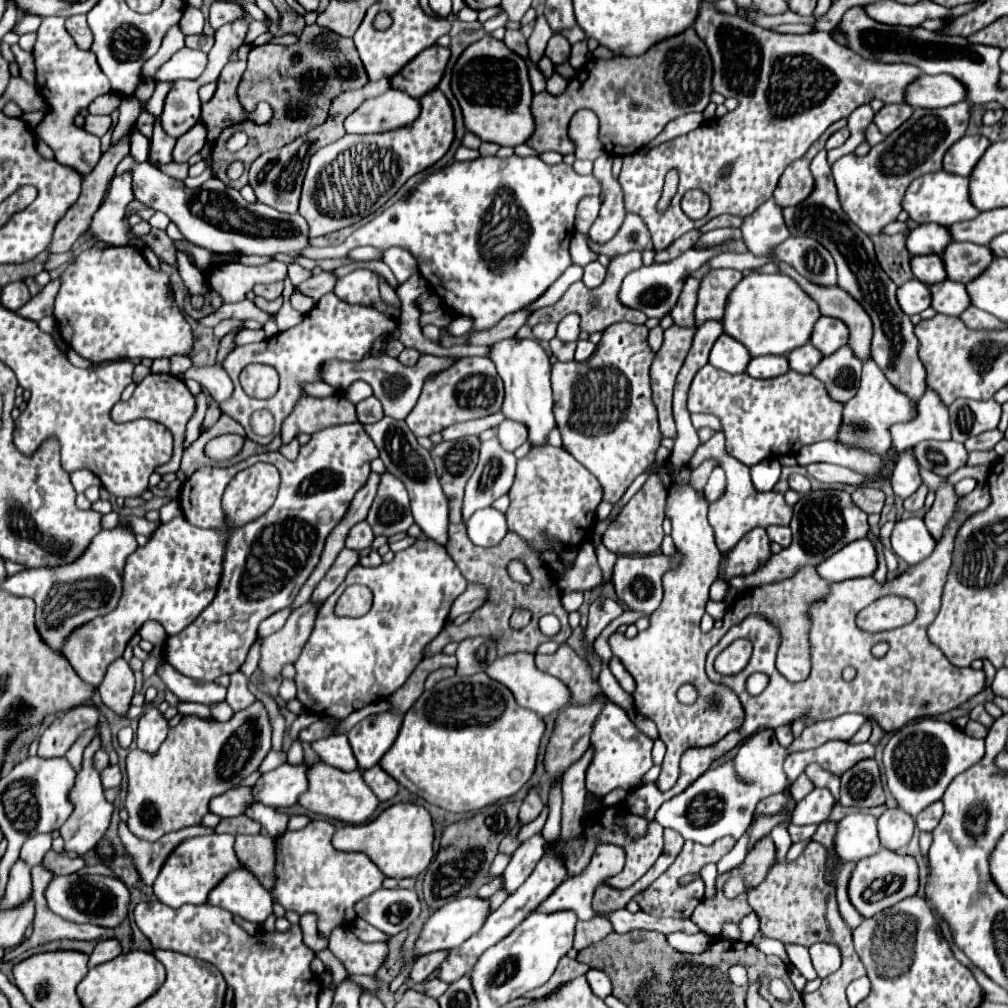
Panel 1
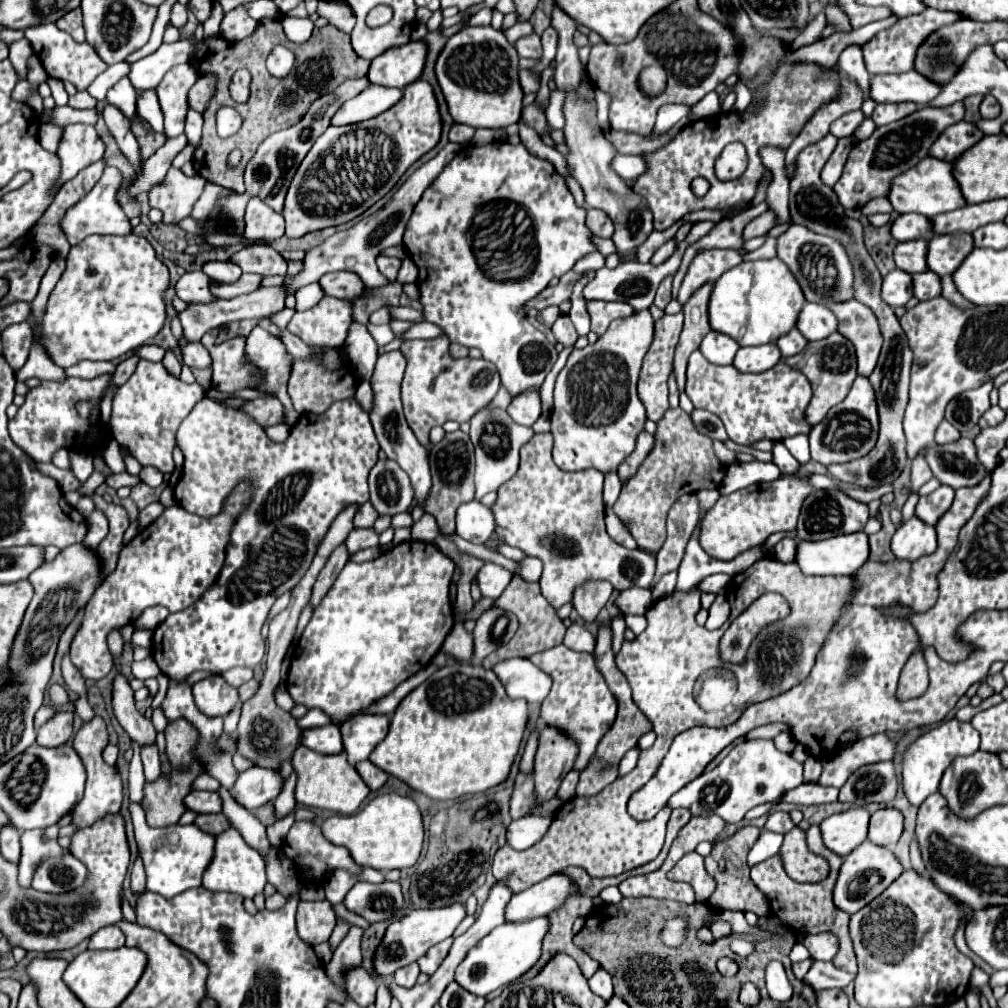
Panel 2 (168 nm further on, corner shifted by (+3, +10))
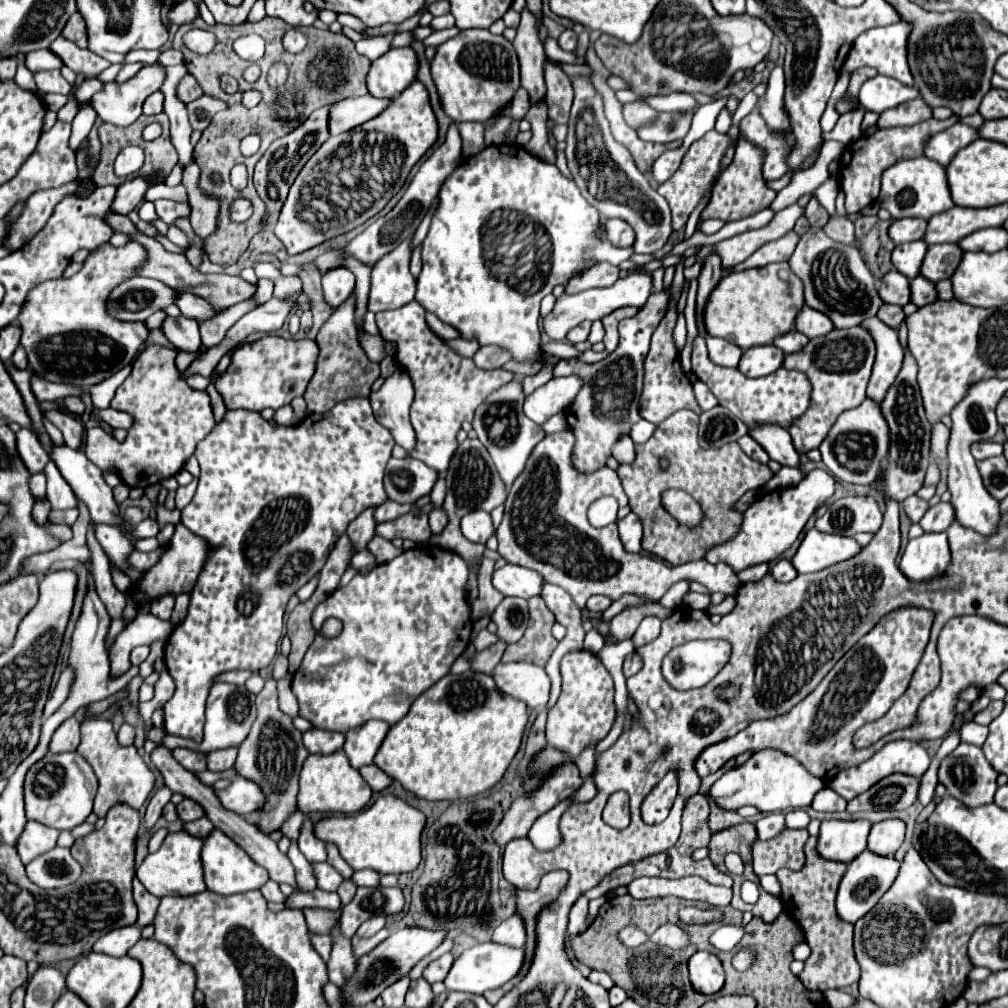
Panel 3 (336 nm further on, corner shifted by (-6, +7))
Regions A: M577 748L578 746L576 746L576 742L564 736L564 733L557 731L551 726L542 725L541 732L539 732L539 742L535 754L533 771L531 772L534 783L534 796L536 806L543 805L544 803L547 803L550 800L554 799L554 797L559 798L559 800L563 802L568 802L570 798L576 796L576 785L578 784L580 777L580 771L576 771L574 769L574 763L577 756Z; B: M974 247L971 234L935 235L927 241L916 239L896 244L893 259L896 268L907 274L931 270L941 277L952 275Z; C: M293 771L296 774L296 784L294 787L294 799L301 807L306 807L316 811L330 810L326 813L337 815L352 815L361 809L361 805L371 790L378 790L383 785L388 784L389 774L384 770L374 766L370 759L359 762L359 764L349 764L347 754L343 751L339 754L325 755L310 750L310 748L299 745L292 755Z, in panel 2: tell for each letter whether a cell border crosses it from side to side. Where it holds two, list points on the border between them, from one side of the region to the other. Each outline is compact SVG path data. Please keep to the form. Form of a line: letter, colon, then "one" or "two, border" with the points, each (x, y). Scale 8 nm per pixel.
A: two, border (573, 769), (559, 782), (555, 791), (556, 796)
B: two, border (927, 241), (926, 265), (929, 269)
C: two, border (355, 766), (355, 770), (370, 791)

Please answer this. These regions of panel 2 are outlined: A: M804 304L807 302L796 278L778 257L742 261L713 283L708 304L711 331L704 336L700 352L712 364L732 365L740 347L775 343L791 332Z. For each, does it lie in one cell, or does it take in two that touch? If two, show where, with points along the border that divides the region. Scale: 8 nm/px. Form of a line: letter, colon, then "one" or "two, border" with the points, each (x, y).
A: two, border (711, 331), (719, 331), (728, 335), (741, 346)

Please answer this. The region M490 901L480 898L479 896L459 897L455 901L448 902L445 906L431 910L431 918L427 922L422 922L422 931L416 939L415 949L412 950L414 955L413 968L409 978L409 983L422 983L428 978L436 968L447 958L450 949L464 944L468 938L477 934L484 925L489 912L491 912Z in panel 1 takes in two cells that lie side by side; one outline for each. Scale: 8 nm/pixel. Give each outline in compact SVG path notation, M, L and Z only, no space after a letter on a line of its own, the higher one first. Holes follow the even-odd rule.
M479 896L459 897L455 901L448 902L445 906L431 910L431 918L422 922L422 931L416 939L415 949L412 950L414 957L430 954L438 950L454 949L464 944L468 938L477 934L484 925L489 912L491 912L490 901Z
M446 949L416 957L408 977L409 983L422 983L426 980L436 968L440 967L440 964L447 958L449 953L450 949Z

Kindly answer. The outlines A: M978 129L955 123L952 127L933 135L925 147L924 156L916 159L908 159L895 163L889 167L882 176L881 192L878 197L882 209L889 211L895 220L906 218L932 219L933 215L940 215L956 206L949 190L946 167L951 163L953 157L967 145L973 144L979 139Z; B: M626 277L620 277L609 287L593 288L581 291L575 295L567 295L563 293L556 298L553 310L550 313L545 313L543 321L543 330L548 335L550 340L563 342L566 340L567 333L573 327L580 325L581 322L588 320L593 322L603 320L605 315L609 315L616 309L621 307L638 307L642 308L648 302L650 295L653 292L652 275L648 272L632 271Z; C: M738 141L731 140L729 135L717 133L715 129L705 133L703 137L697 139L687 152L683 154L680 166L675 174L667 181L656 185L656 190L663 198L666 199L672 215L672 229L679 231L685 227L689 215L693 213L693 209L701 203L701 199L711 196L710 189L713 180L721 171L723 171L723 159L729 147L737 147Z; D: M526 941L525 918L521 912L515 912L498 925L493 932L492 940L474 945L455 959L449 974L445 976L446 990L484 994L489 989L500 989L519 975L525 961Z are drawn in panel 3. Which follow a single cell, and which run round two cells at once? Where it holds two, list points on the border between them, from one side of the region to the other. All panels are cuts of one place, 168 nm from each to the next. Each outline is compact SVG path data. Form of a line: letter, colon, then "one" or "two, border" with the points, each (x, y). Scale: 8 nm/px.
A: two, border (924, 156), (936, 160), (945, 168)
B: one
C: one
D: two, border (492, 940), (512, 946), (524, 946)

